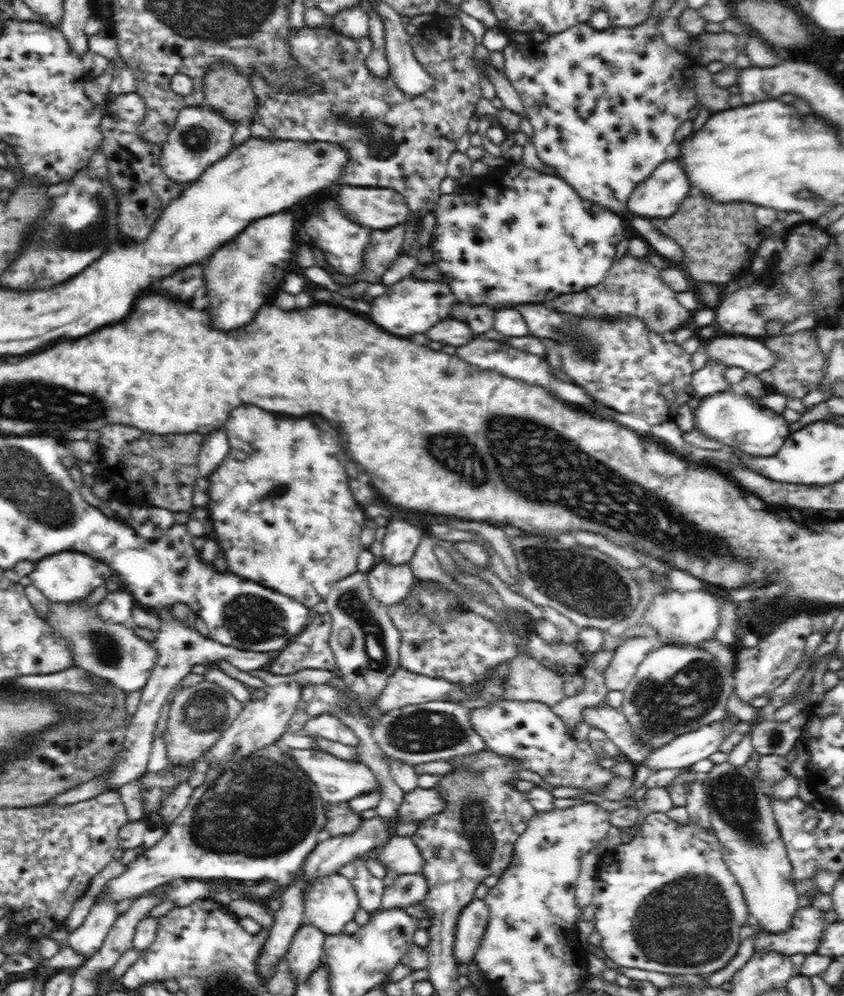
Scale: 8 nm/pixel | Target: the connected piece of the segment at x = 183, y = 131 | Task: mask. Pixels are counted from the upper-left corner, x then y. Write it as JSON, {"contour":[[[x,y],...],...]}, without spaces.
{"contour":[[[203,105],[182,107],[177,112],[175,125],[169,130],[166,140],[162,143],[160,157],[162,171],[172,181],[183,186],[198,180],[211,164],[223,159],[233,149],[232,136],[236,132],[235,125],[218,111]]]}

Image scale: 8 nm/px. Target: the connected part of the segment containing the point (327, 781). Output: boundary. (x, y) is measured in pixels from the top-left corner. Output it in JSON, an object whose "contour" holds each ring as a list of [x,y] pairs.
{"contour":[[[286,750],[297,767],[300,767],[310,780],[314,782],[319,790],[322,800],[329,804],[347,803],[352,798],[360,796],[360,794],[368,794],[368,792],[381,792],[380,783],[376,779],[376,775],[372,769],[364,763],[354,761],[341,760],[336,756],[325,752],[324,750]]]}

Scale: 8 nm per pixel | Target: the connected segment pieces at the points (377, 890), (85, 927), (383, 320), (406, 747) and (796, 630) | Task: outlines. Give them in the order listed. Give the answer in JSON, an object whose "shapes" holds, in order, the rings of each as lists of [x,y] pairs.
{"shapes":[[[[354,859],[352,862],[342,865],[336,872],[346,876],[354,885],[360,906],[364,910],[372,913],[380,908],[385,887],[382,879],[378,879],[370,873],[366,867],[366,860]]],[[[110,899],[96,901],[83,923],[68,932],[66,944],[70,945],[76,953],[84,955],[85,961],[90,960],[91,956],[103,945],[117,916],[116,901],[110,901]]],[[[409,277],[390,285],[383,295],[376,297],[376,300],[371,302],[372,310],[368,313],[370,314],[368,320],[376,322],[380,328],[384,328],[392,334],[412,336],[412,334],[426,332],[436,322],[444,320],[450,314],[454,304],[456,304],[456,296],[452,294],[450,285],[445,281],[433,282]]],[[[446,701],[411,705],[383,714],[381,722],[372,729],[372,737],[385,757],[410,765],[450,761],[487,750],[486,742],[472,727],[470,708]]],[[[796,612],[788,616],[780,626],[776,625],[782,632],[767,631],[753,647],[743,648],[735,653],[735,666],[732,671],[735,679],[734,690],[741,701],[750,705],[752,699],[776,690],[798,668],[804,656],[806,637],[813,632],[812,617],[810,612]]]]}

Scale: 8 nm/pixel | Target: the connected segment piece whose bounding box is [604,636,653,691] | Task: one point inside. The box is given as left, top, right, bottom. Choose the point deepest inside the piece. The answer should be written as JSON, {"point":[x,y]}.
{"point":[630,653]}

